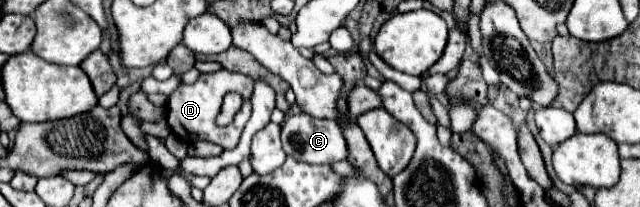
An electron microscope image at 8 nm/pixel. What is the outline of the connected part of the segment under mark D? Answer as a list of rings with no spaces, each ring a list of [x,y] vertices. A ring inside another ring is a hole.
[[[215,71],[215,73],[201,73],[199,79],[193,85],[185,85],[181,83],[167,101],[167,123],[171,125],[171,129],[179,129],[185,135],[189,135],[193,141],[201,139],[201,141],[211,141],[221,145],[223,149],[233,149],[239,143],[241,131],[245,127],[245,123],[251,117],[251,95],[253,95],[253,79],[243,75],[243,73],[235,73],[235,71]],[[225,93],[241,93],[243,97],[243,105],[241,111],[235,115],[233,123],[225,125],[225,127],[217,127],[217,115],[221,113],[221,103],[223,103],[223,95]]]

